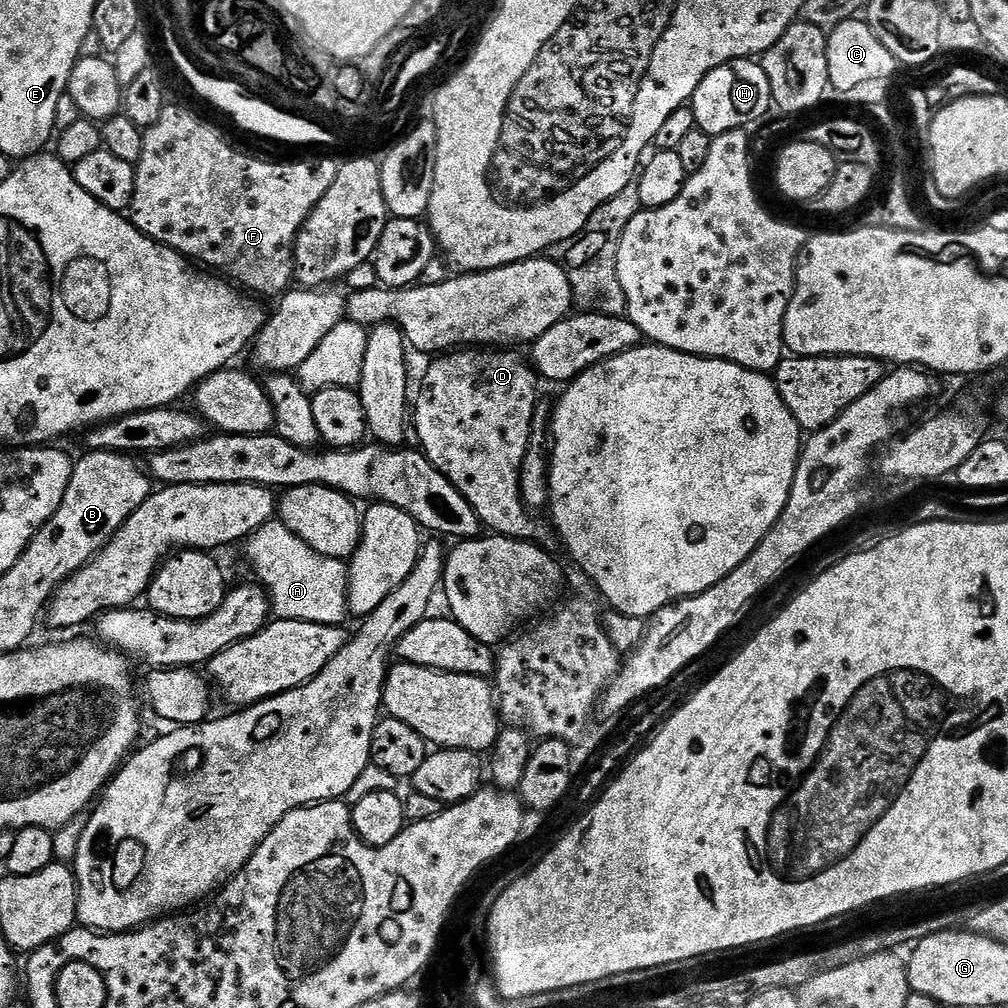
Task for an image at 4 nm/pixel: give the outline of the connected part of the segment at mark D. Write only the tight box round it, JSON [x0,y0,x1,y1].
[414,350,550,545]

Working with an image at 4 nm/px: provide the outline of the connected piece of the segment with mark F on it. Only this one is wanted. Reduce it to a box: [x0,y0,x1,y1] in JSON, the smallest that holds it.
[130,103,340,298]

